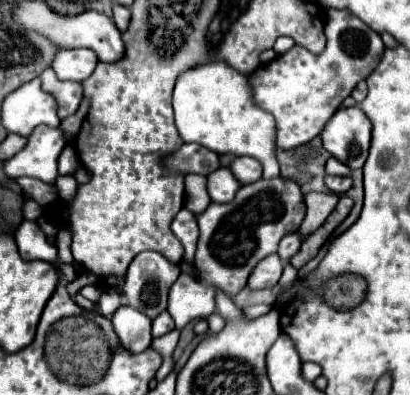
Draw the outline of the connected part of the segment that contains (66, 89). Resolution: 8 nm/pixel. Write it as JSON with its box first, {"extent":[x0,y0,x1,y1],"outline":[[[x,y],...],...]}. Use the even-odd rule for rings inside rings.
{"extent":[41,69,83,119],"outline":[[[45,69],[41,75],[41,85],[47,93],[51,93],[55,99],[57,99],[57,105],[59,105],[59,117],[65,119],[69,115],[73,115],[83,99],[81,95],[81,85],[75,83],[75,81],[59,81],[53,73],[53,69]]]}

